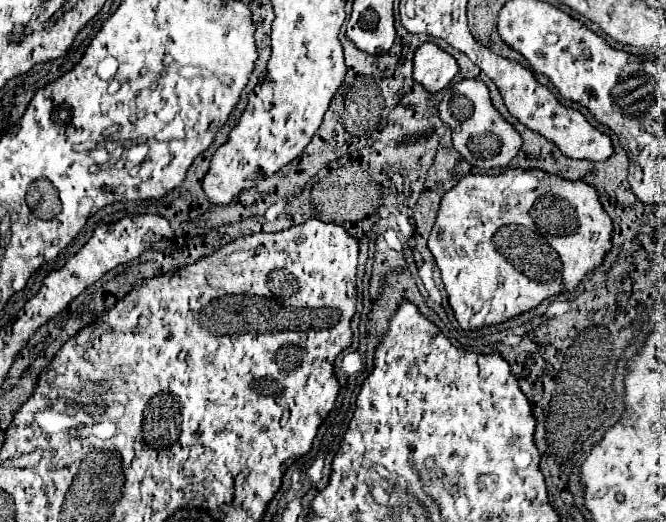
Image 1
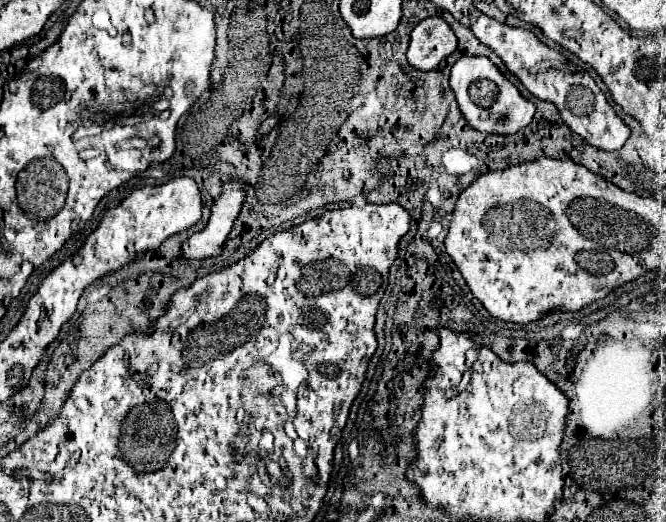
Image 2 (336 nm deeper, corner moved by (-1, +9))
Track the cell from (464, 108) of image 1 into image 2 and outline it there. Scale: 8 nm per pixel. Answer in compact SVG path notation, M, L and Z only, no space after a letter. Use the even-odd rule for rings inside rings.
M462 56L458 62L454 62L450 68L450 86L458 98L458 106L464 118L480 132L516 134L532 122L536 110L534 104L526 100L486 56Z

